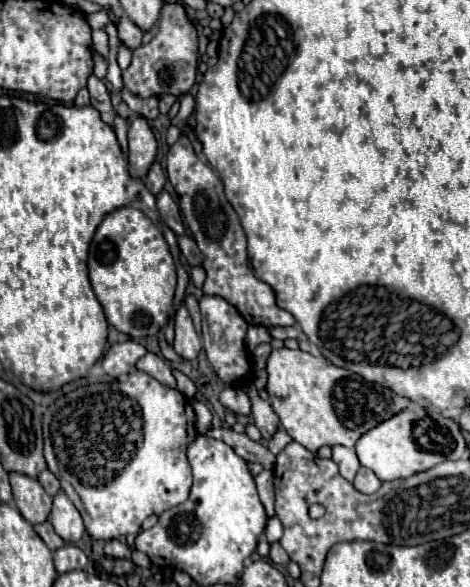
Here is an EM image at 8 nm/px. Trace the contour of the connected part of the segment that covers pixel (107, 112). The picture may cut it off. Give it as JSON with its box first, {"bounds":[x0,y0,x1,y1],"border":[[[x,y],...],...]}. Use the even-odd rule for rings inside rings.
{"bounds":[87,75,115,127],"border":[[[89,75],[87,79],[87,89],[89,89],[89,95],[91,95],[91,105],[101,113],[101,119],[113,127],[113,117],[115,117],[115,109],[111,105],[111,99],[109,99],[109,93],[107,93],[107,87],[101,79],[97,79],[95,75]]]}

